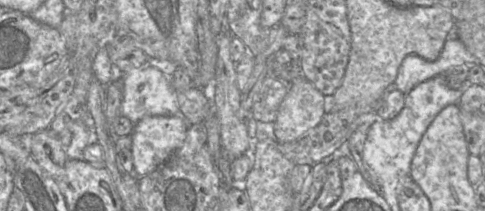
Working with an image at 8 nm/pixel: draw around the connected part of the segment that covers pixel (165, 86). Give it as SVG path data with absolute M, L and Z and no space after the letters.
M149 65L123 74L121 114L134 124L146 116L179 115L177 91L171 78Z

